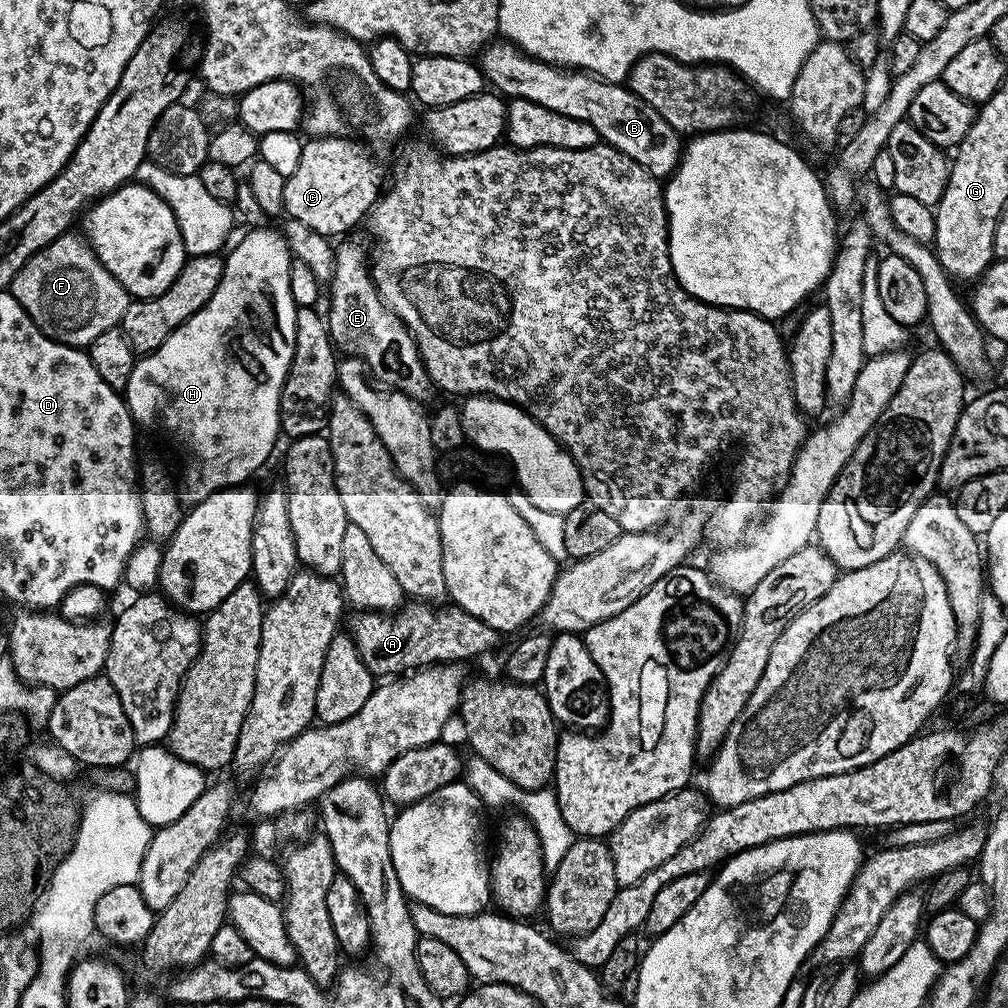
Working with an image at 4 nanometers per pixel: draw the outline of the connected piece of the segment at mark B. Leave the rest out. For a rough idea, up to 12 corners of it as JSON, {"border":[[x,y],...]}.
{"border":[[503,38],[479,53],[505,97],[590,122],[654,177],[681,133],[623,83],[536,60]]}

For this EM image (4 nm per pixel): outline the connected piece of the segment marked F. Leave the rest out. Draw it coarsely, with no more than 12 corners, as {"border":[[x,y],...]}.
{"border":[[65,234],[12,279],[50,338],[87,349],[130,297],[83,235]]}

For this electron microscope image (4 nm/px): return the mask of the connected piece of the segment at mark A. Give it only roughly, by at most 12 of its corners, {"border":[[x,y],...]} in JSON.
{"border":[[408,602],[355,613],[373,677],[494,651],[498,630],[466,610]]}

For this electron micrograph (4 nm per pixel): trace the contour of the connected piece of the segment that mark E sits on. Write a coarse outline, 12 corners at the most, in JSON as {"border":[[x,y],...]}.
{"border":[[356,244],[336,248],[328,334],[381,385],[434,385]]}

